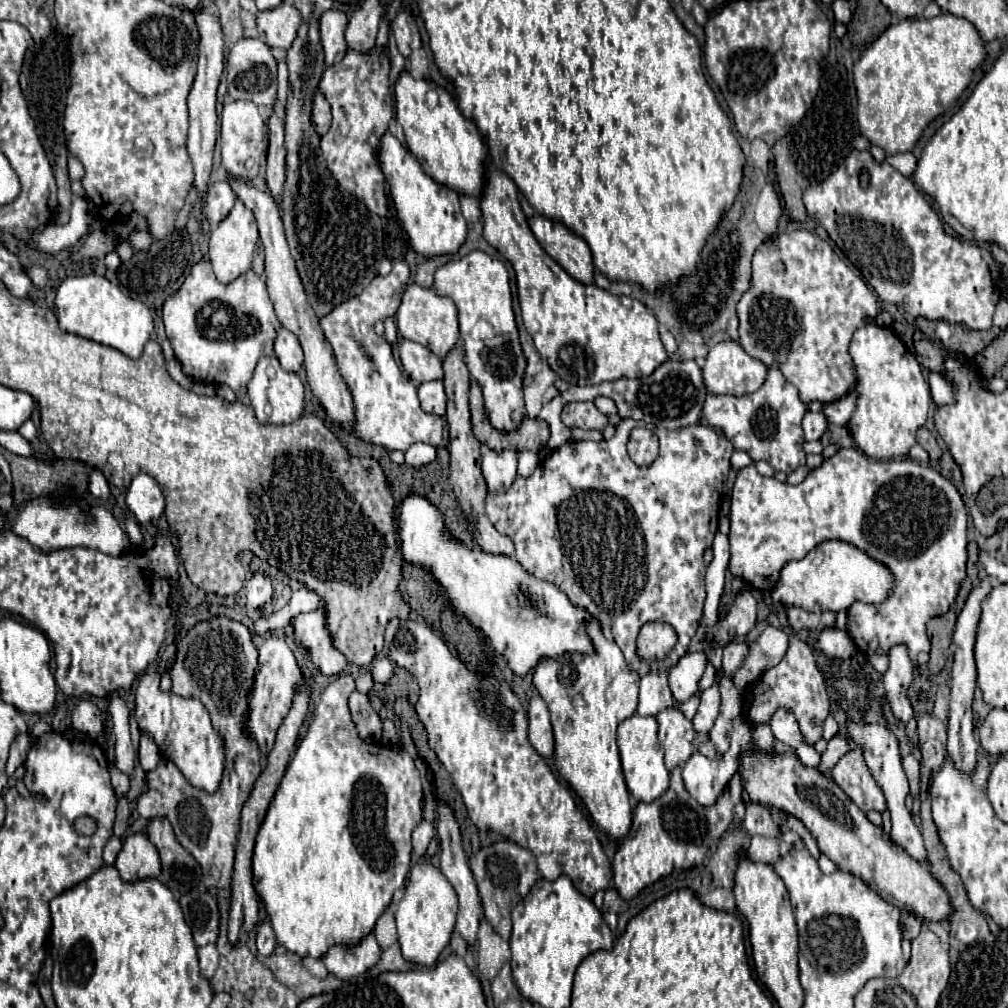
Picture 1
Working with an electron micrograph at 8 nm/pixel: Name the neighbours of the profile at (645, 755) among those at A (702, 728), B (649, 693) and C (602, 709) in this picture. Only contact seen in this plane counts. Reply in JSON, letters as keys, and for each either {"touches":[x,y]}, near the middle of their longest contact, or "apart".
{"A":"apart","B":{"touches":[644,716]},"C":{"touches":[619,756]}}

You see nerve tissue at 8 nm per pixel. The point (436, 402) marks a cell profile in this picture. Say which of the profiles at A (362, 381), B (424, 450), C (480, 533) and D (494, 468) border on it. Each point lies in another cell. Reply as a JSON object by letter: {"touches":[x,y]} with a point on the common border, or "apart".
{"A":{"touches":[422,408]},"B":"apart","C":{"touches":[446,397]},"D":"apart"}

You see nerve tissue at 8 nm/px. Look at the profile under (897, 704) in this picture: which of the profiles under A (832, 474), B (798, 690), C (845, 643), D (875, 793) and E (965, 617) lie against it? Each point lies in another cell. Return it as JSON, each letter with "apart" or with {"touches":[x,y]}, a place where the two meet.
{"A":{"touches":[906,649]},"B":"apart","C":"apart","D":"apart","E":"apart"}

